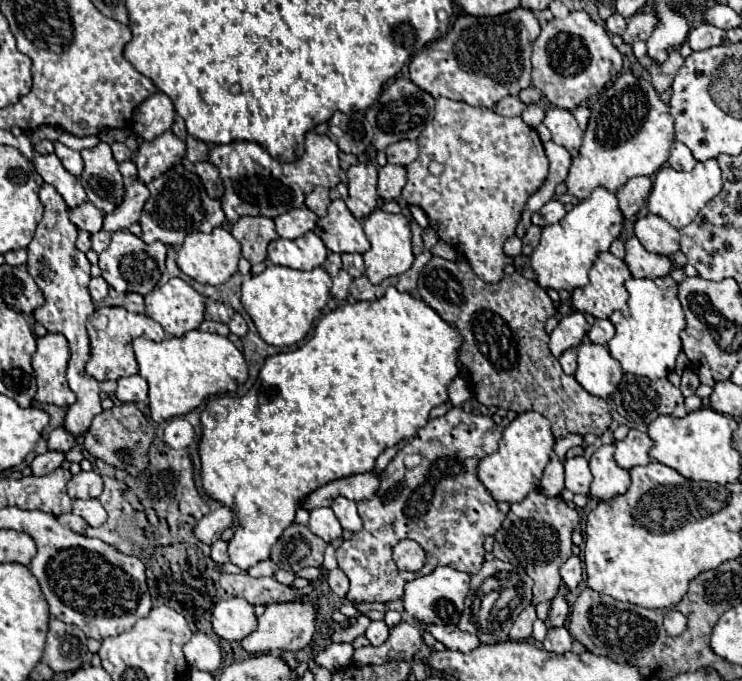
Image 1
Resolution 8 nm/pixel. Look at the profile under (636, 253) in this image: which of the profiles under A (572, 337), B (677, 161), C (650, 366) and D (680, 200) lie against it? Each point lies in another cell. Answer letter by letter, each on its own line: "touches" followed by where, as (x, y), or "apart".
A: apart
B: apart
C: touches (650, 277)
D: apart

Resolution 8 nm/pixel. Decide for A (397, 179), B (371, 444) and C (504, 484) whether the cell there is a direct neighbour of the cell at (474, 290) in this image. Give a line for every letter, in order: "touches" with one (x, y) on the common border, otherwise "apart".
A: apart
B: touches (445, 321)
C: touches (542, 416)

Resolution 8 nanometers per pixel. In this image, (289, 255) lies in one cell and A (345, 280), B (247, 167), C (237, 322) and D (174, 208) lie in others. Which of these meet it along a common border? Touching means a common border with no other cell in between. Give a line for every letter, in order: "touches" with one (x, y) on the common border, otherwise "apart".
A: apart
B: apart
C: apart
D: apart

